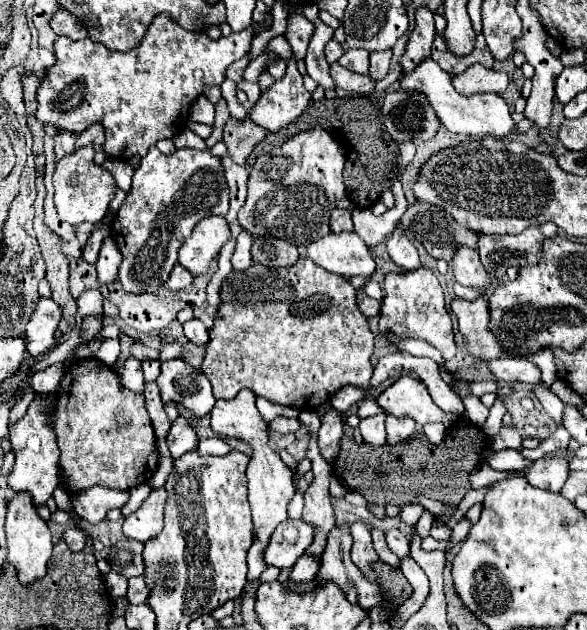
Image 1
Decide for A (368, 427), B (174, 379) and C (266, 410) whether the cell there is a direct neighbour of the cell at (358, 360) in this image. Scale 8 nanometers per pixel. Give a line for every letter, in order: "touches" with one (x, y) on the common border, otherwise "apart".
A: apart
B: touches (209, 382)
C: touches (279, 403)

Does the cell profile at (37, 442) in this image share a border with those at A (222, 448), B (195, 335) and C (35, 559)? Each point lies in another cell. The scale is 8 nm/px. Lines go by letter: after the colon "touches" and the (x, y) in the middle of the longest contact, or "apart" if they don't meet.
A: apart
B: apart
C: touches (30, 497)

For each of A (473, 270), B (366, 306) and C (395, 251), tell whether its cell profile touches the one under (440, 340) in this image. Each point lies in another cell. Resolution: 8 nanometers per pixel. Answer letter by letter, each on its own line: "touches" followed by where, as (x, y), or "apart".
A: apart
B: touches (379, 309)
C: touches (412, 270)

